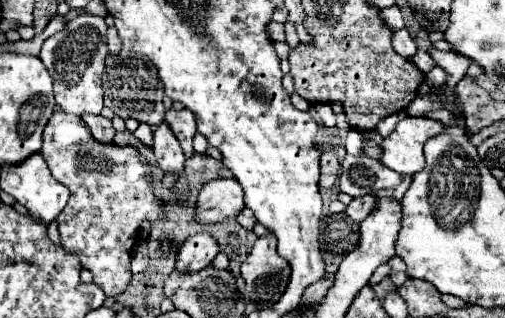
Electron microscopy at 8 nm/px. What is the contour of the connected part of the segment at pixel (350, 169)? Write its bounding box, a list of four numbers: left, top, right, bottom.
[340,155,400,195]

